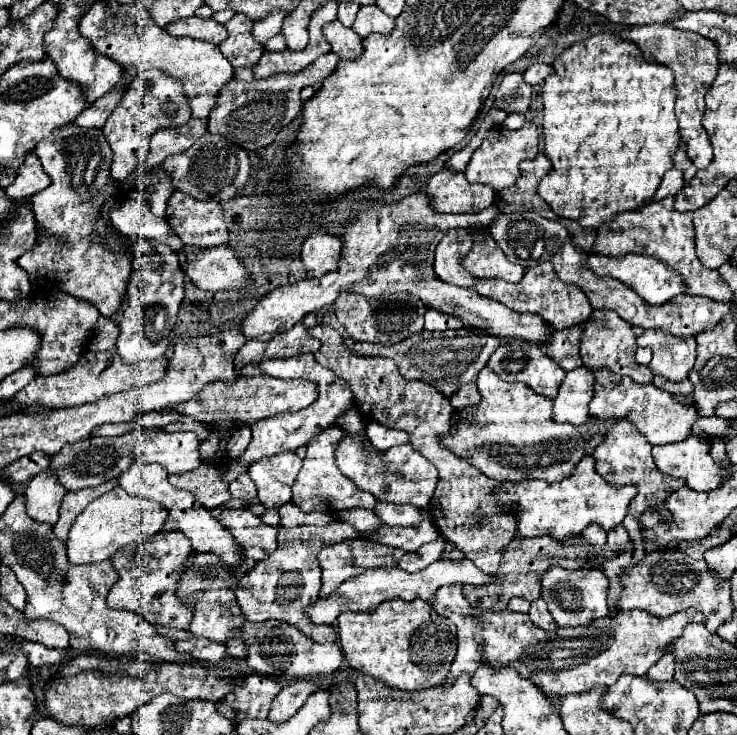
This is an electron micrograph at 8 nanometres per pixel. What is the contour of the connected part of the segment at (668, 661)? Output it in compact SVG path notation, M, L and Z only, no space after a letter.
M667 653L657 665L653 665L653 669L649 669L649 677L651 681L669 681L673 679L673 665L675 665L675 655L671 657L671 653Z

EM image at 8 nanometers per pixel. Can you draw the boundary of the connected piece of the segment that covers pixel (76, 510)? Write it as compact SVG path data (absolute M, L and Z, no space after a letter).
M105 481L99 487L93 489L81 489L81 491L69 491L63 497L61 509L59 509L59 521L55 523L55 535L63 541L67 541L67 533L75 521L75 517L95 499L99 499L101 495L109 493L113 487L117 485L117 481Z

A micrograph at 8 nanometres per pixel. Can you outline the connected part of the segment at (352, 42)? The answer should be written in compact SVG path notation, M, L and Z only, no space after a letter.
M331 21L329 25L325 25L323 35L329 41L331 51L341 59L357 59L361 55L361 37L339 21Z

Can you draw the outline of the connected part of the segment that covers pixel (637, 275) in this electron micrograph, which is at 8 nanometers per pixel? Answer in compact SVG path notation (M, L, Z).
M589 253L589 267L597 273L597 275L603 275L603 277L613 277L613 279L619 279L623 281L625 285L629 285L633 291L637 291L647 303L651 305L663 305L667 301L671 301L673 297L685 293L685 285L683 285L683 277L667 267L661 259L657 257L649 257L649 255L625 255L625 257L593 257L593 253Z

